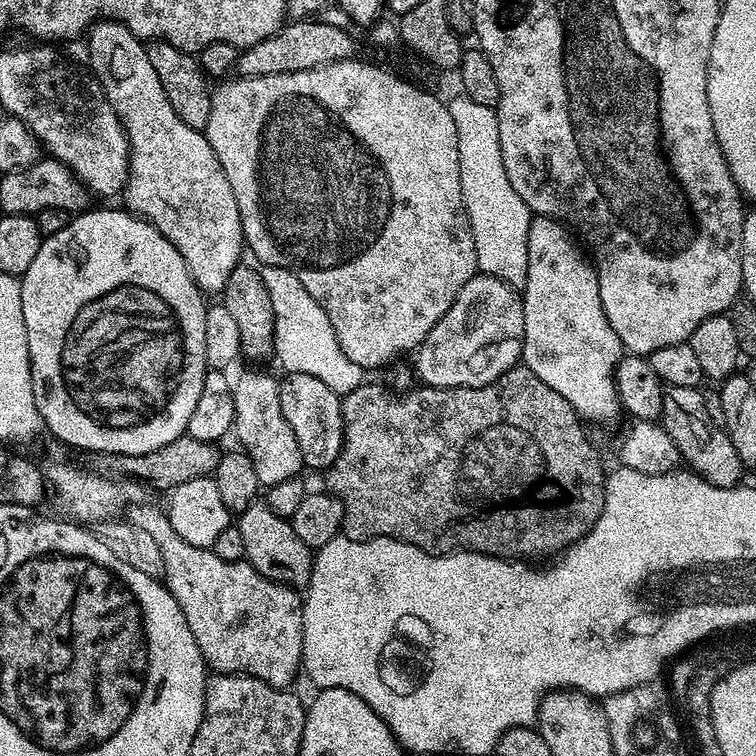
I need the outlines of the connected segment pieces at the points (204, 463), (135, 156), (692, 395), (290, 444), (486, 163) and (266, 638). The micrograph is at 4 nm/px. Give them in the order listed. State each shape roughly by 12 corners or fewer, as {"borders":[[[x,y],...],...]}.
{"borders":[[[187,434],[150,454],[89,452],[97,476],[161,494],[212,476],[216,444]],[[129,28],[88,29],[128,137],[123,207],[223,293],[246,245],[207,135]],[[667,386],[659,423],[710,486],[746,475],[734,442],[706,414],[705,393]],[[244,372],[232,385],[234,436],[260,486],[304,468],[278,402],[280,380]],[[447,101],[483,275],[523,289],[534,214],[514,194],[496,109]],[[134,523],[213,673],[284,690],[304,658],[304,601],[242,559]]]}

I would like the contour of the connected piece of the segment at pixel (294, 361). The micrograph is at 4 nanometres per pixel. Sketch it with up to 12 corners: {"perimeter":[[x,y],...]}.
{"perimeter":[[260,264],[275,359],[343,394],[365,383],[290,270]]}

